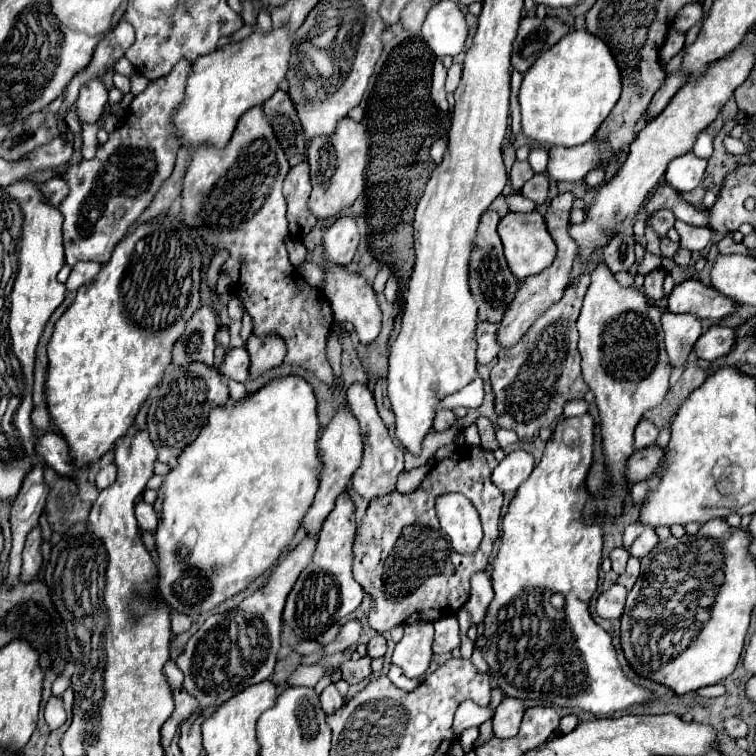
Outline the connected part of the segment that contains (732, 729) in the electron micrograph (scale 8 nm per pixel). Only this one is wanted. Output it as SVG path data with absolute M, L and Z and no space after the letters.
M739 717L727 719L725 721L725 729L727 729L729 737L733 737L733 739L739 739L739 737L745 737L747 735L747 725Z

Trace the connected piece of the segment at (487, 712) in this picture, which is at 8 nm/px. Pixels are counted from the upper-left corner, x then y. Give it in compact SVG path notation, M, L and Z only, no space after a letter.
M463 701L455 713L455 733L461 735L467 727L479 727L483 725L487 719L493 717L493 707L487 705L487 707L479 707L471 701Z

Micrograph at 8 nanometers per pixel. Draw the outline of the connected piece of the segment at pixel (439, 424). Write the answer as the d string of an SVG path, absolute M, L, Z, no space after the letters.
M439 411L437 413L437 417L435 417L435 425L433 425L433 429L435 431L445 431L445 429L449 429L453 423L455 423L455 413L453 411Z

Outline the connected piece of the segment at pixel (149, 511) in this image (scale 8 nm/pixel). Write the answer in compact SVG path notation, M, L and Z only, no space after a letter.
M139 501L137 507L135 507L135 515L137 515L137 523L139 523L141 531L155 533L155 527L157 527L157 513L155 513L153 505L149 505L149 503L145 503L145 501Z

